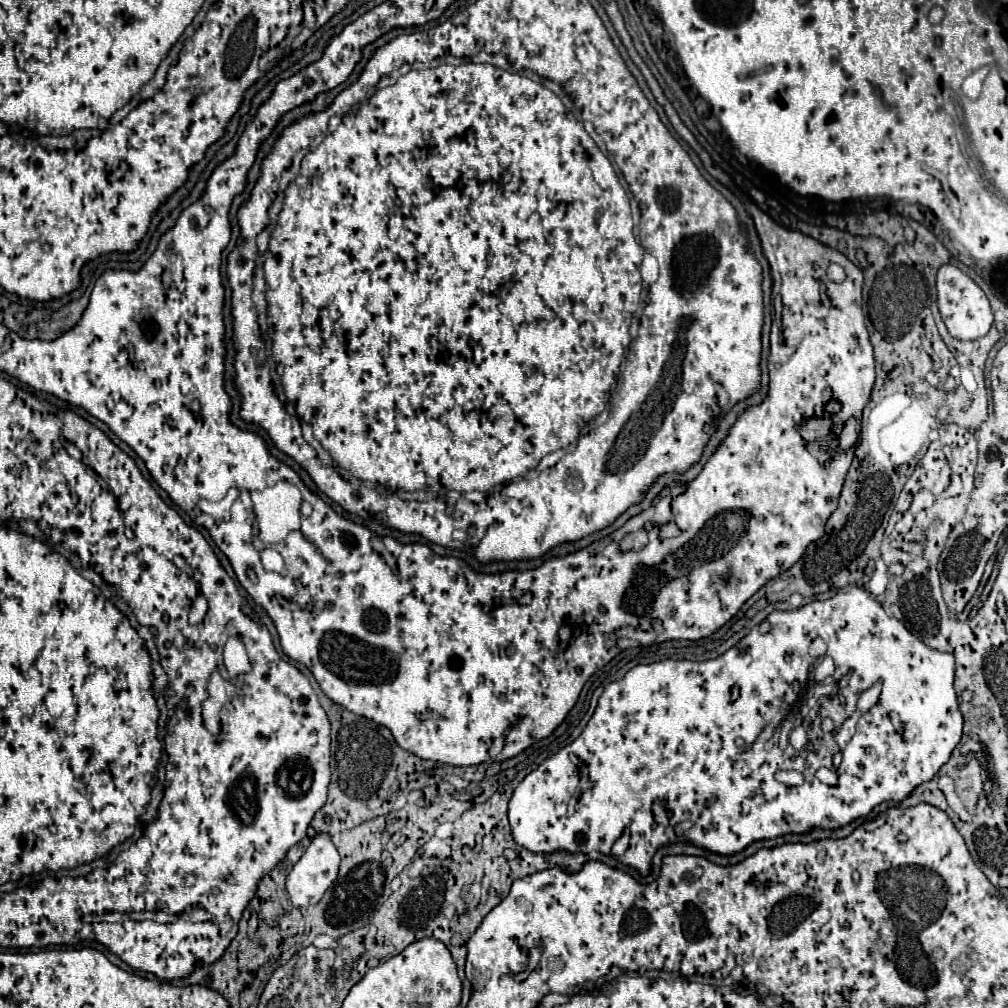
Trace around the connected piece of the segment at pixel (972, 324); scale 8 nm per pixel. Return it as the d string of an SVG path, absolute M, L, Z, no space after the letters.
M944 264L937 272L936 289L940 316L942 316L948 332L954 338L958 338L958 340L976 340L976 338L988 334L988 330L994 322L994 314L990 310L986 294L982 292L982 288L972 278L968 278L956 266Z

